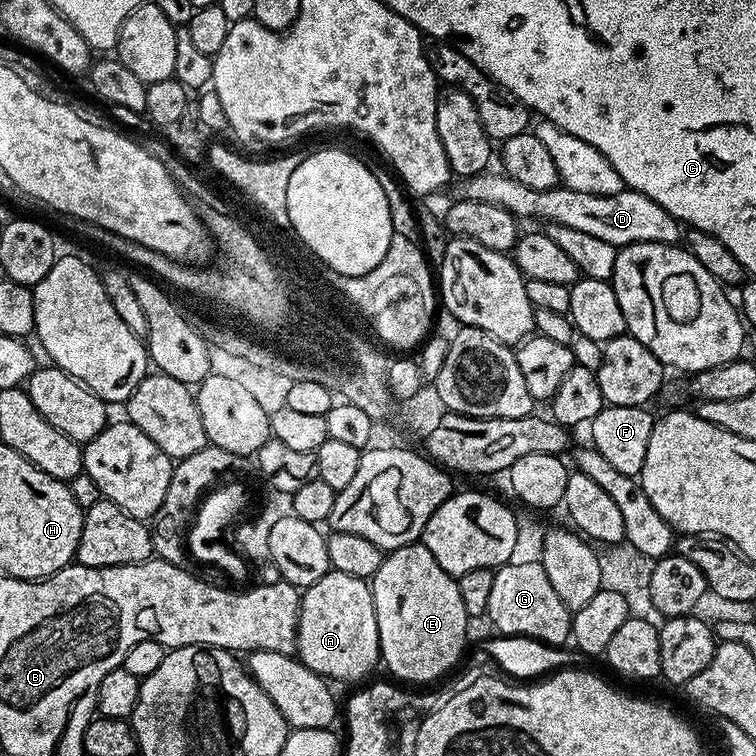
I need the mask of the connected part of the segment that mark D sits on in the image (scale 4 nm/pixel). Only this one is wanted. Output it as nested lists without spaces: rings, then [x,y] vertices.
[[[500,170],[479,172],[476,176],[467,177],[463,181],[463,199],[490,202],[490,206],[502,206],[502,210],[510,210],[517,218],[525,221],[537,216],[548,224],[561,224],[570,230],[582,230],[582,234],[594,234],[594,238],[602,238],[602,242],[610,242],[617,246],[626,244],[676,244],[679,241],[681,225],[658,202],[646,198],[646,194],[625,190],[618,194],[586,194],[573,188],[557,186],[550,190],[530,190],[530,186],[522,186],[522,182],[514,182],[514,178],[504,175]]]

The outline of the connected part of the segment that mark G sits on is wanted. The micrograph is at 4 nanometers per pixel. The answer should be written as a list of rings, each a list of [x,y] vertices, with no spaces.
[[[507,563],[495,569],[486,620],[497,628],[501,637],[528,636],[544,644],[564,646],[572,635],[572,617],[554,586],[550,586],[550,578],[546,578],[546,570],[540,563],[526,566]]]

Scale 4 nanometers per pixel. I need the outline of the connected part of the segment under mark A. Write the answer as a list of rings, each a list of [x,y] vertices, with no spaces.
[[[330,570],[318,582],[303,589],[300,598],[300,628],[296,632],[295,655],[310,670],[329,681],[360,680],[372,672],[375,664],[381,663],[378,618],[374,614],[374,598],[367,579],[359,580],[352,572]]]

